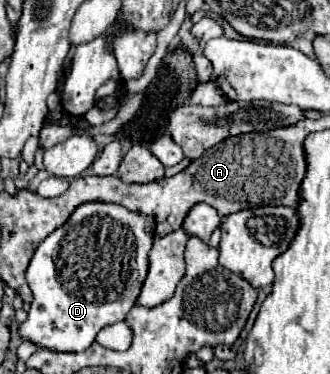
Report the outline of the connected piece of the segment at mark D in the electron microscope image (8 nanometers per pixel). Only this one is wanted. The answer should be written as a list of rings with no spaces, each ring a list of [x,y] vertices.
[[[88,202],[78,206],[70,220],[56,228],[36,248],[26,268],[26,280],[34,300],[30,304],[26,322],[18,324],[18,334],[24,340],[30,340],[32,344],[52,352],[84,352],[104,326],[122,322],[128,310],[136,304],[148,274],[148,250],[152,248],[152,242],[152,220],[144,218],[144,214],[102,202]]]

